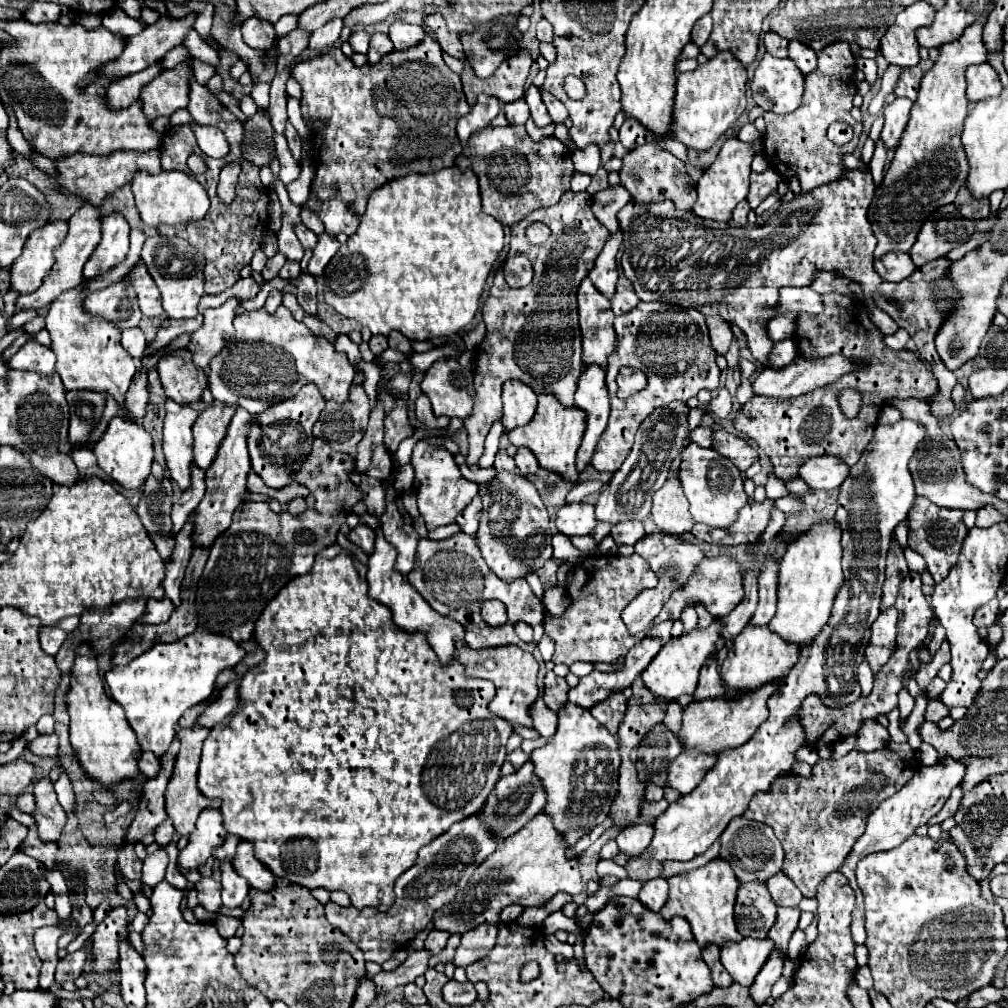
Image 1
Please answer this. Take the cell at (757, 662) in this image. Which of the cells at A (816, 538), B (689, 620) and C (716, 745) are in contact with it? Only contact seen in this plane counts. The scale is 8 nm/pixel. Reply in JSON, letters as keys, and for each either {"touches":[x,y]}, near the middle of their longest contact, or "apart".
{"A":{"touches":[782,637]},"B":"apart","C":{"touches":[749,692]}}

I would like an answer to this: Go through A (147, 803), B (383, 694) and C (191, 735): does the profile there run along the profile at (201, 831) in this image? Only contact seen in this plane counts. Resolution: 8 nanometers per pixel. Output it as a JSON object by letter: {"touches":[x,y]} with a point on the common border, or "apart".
{"A":"apart","B":{"touches":[222,819]},"C":{"touches":[199,817]}}

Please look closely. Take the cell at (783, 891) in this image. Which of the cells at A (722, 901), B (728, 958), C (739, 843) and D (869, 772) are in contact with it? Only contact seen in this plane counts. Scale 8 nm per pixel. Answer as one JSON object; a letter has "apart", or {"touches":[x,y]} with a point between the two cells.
{"A":"apart","B":"apart","C":{"touches":[773,874]},"D":{"touches":[793,882]}}

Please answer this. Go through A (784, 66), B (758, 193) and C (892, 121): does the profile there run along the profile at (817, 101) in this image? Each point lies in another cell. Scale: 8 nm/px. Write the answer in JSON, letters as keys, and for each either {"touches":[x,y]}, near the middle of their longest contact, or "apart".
{"A":{"touches":[793,110]},"B":{"touches":[777,172]},"C":"apart"}

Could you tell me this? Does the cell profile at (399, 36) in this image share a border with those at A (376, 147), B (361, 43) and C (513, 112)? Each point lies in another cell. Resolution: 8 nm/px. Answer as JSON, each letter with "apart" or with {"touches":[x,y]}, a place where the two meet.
{"A":{"touches":[412,46]},"B":"apart","C":"apart"}

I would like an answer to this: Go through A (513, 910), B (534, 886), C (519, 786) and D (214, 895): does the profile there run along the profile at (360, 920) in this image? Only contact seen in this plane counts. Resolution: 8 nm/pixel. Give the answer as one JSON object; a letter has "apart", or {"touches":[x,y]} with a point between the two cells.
{"A":"apart","B":{"touches":[467,882]},"C":{"touches":[488,829]},"D":"apart"}

